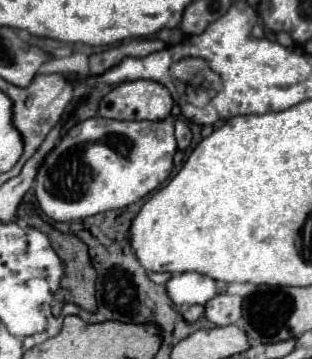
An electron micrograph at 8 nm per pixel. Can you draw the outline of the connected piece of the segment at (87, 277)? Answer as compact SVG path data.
M20 204L18 216L20 216L28 226L32 226L32 228L36 228L36 230L42 230L46 236L50 236L56 254L58 254L60 260L64 262L64 268L66 268L66 270L64 270L64 278L62 278L62 284L60 284L58 300L60 300L60 302L72 302L72 304L78 304L80 308L84 308L86 312L94 312L94 310L96 310L96 296L94 296L96 274L94 274L94 268L90 266L90 256L88 256L86 244L80 242L76 236L60 236L60 234L58 234L56 230L52 230L46 222L42 222L40 216L34 214L34 206L32 206L32 204Z

